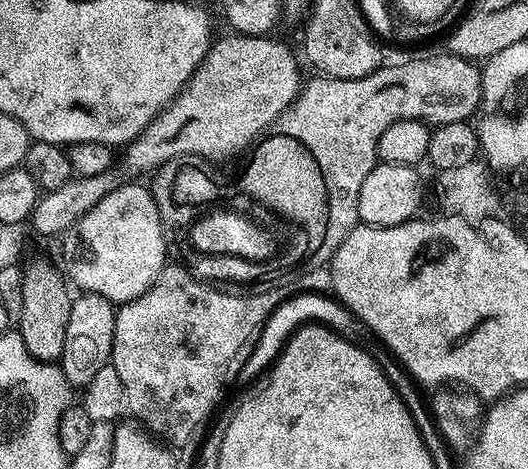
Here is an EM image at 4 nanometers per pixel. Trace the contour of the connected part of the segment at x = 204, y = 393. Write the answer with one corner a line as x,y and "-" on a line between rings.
165,264
160,278
141,297
121,304
116,309
110,364
122,378
122,387
126,387
127,412
133,413
137,417
135,420
161,442
172,447
186,444
195,435
196,428
217,412
216,404
223,399
224,392
237,384
237,377
250,359
271,313
296,294
311,290
316,279
317,274
310,273
300,280
240,297
234,291
200,284
195,276
191,277
180,265

